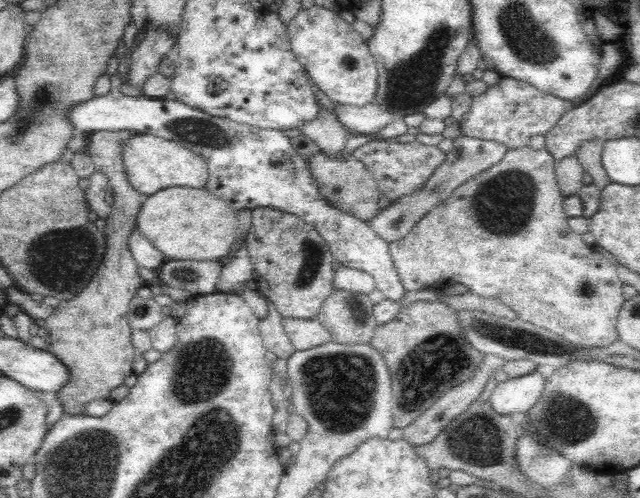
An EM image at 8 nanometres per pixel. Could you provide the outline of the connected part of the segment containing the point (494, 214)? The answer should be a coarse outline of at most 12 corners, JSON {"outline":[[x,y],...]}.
{"outline":[[528,145],[388,243],[406,292],[464,284],[610,346],[616,266]]}

